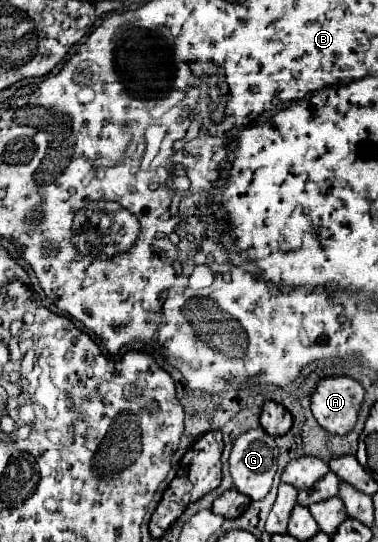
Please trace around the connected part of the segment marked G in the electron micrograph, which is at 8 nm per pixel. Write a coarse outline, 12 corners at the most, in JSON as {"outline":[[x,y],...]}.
{"outline":[[262,427],[230,451],[240,493],[262,499],[272,487],[278,447]]}

